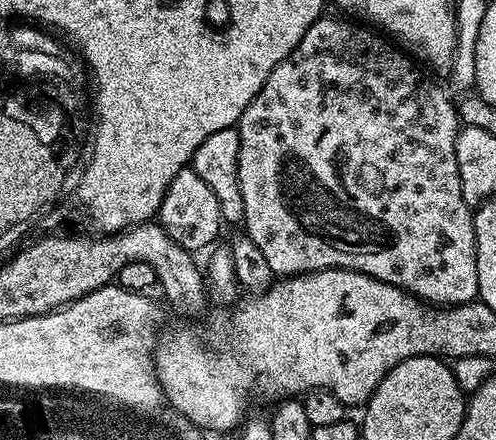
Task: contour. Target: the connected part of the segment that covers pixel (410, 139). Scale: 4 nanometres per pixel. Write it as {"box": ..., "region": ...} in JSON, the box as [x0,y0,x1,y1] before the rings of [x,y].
{"box":[239,17,479,308],"region":[[[319,17],[309,28],[309,32],[301,36],[299,46],[293,48],[291,55],[281,60],[281,64],[277,64],[273,72],[269,72],[269,80],[265,80],[261,92],[257,92],[249,108],[245,108],[245,112],[239,117],[239,183],[241,196],[245,199],[242,225],[247,238],[257,244],[257,249],[265,255],[272,275],[275,276],[312,274],[318,270],[356,270],[385,284],[399,286],[406,294],[412,294],[420,302],[436,308],[465,306],[476,301],[479,297],[477,244],[471,219],[473,210],[461,192],[461,176],[457,172],[457,136],[461,121],[452,95],[446,89],[443,91],[437,83],[430,82],[422,74],[424,71],[402,49],[396,48],[378,33],[342,17],[327,17]]]}

